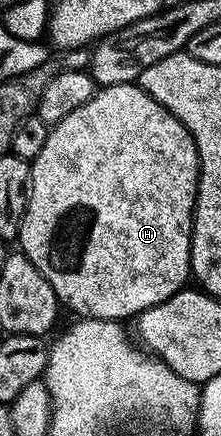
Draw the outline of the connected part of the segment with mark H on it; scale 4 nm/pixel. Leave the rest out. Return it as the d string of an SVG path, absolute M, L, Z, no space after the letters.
M134 82L95 89L88 104L80 104L76 112L68 112L64 120L50 126L48 140L40 148L40 156L30 162L30 195L26 201L26 211L18 229L17 245L21 253L52 284L59 303L75 310L82 318L108 318L111 320L137 319L139 314L183 289L191 281L190 234L194 230L194 201L198 198L198 149L184 124L168 108L164 108L148 92Z

